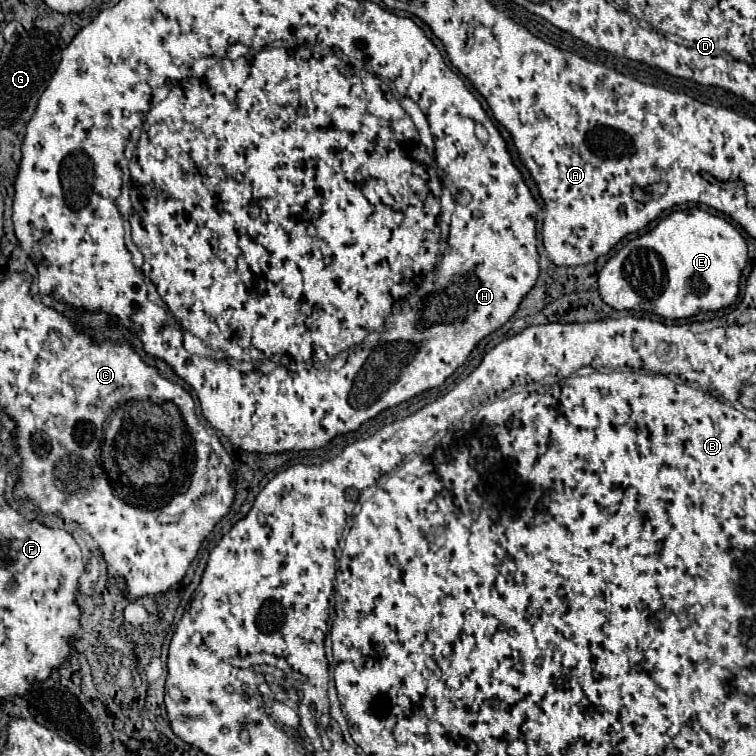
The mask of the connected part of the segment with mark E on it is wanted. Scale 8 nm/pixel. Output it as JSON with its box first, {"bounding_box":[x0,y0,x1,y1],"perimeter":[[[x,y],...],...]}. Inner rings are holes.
{"bounding_box":[599,207,747,319],"perimeter":[[[695,207],[693,211],[673,211],[659,225],[623,245],[599,271],[599,295],[613,309],[645,309],[665,319],[687,319],[705,311],[719,311],[735,303],[739,277],[747,265],[747,243],[743,235],[723,217]]]}

